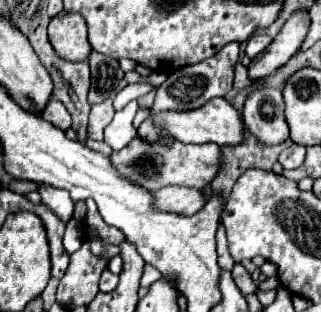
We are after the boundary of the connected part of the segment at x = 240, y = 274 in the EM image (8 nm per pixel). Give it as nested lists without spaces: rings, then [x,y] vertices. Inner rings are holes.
[[[239,263],[233,267],[233,279],[235,279],[235,285],[243,291],[243,295],[249,295],[249,293],[257,291],[257,285],[255,285],[251,273]]]

